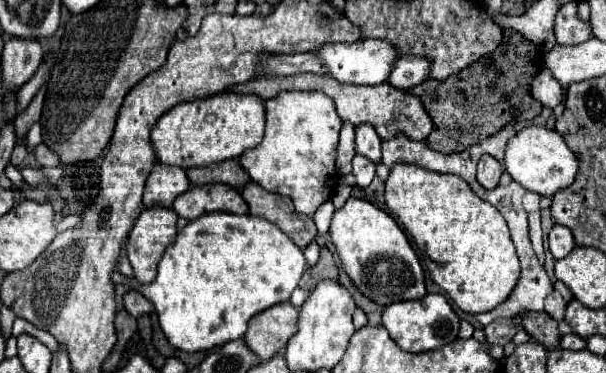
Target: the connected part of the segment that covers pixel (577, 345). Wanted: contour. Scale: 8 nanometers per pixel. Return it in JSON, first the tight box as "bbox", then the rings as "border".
{"bbox":[560,333,586,351],"border":[[[568,333],[568,335],[562,335],[560,347],[562,349],[572,349],[572,351],[582,351],[582,349],[586,349],[586,339],[582,339],[574,333]]]}

